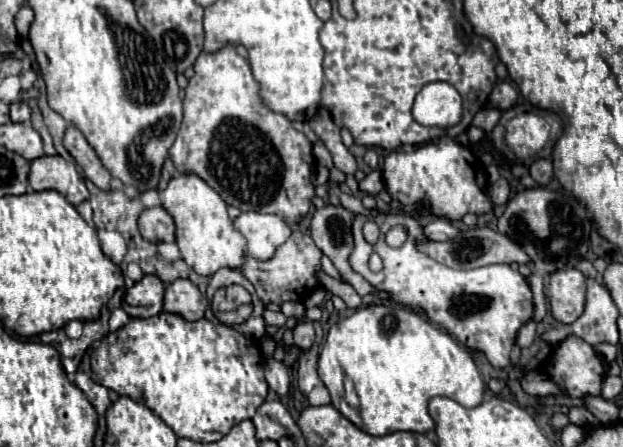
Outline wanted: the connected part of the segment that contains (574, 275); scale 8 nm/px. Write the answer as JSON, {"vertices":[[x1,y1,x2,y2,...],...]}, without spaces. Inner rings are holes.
{"vertices":[[568,268,554,272,548,284,548,302,552,316,562,324,572,324,584,310,586,278,580,270]]}

